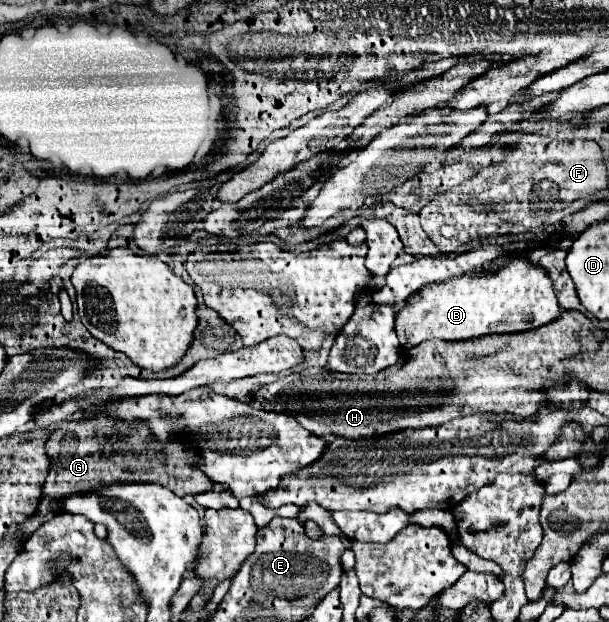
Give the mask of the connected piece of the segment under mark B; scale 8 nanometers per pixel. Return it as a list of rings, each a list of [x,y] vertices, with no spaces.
[[[514,258],[496,274],[468,272],[454,280],[426,284],[408,298],[408,306],[396,318],[402,348],[414,348],[426,340],[472,340],[488,334],[526,332],[558,320],[560,306],[546,270],[526,258]]]

